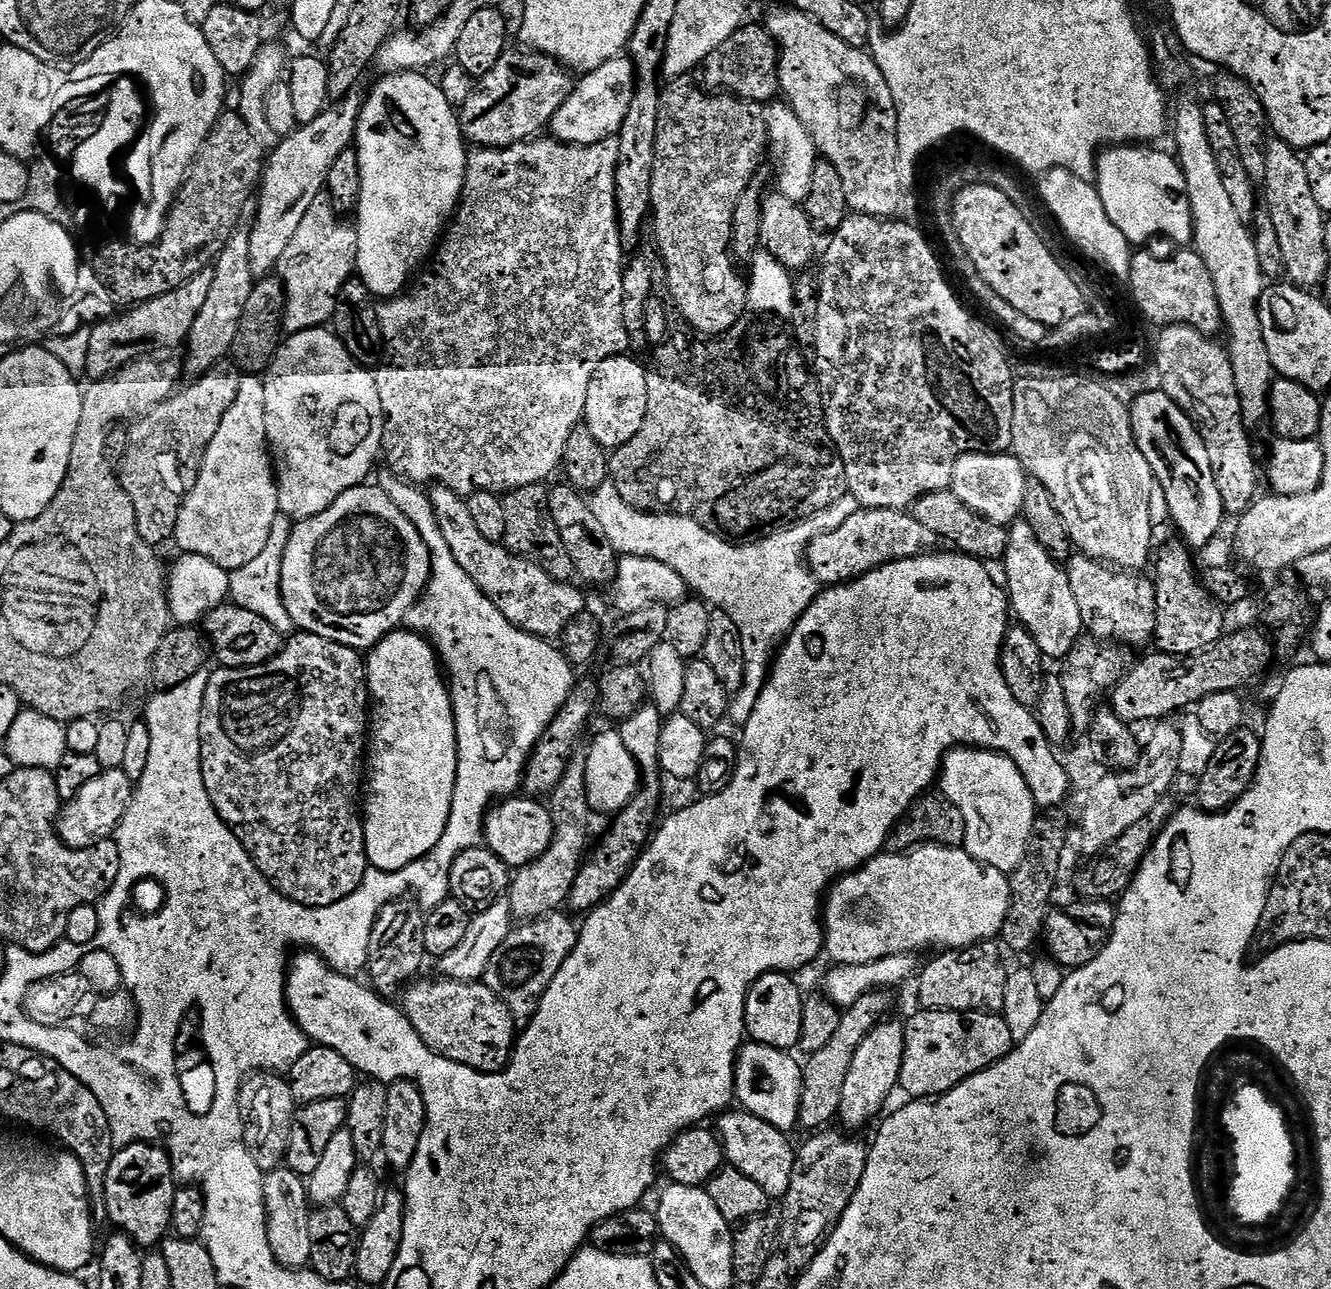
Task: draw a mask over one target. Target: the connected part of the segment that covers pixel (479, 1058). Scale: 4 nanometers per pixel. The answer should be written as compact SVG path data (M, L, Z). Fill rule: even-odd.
M451 978L424 979L417 979L409 987L413 988L405 994L402 1007L425 1042L432 1048L450 1054L453 1060L458 1060L461 1064L471 1064L473 1068L478 1068L481 1072L494 1072L508 1067L514 1056L518 1028L516 1032L516 1020L512 1017L511 1010L504 1005L503 998L494 989L487 988L487 983L484 982Z

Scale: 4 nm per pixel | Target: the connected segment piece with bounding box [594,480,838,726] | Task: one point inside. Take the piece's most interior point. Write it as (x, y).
(765, 586)

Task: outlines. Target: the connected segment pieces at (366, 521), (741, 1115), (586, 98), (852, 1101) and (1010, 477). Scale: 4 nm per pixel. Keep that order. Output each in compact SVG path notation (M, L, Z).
M361 486L346 490L326 510L322 510L316 516L310 516L293 523L292 533L289 536L289 544L286 546L285 556L282 558L281 590L289 605L300 603L310 615L317 616L326 627L341 628L344 632L353 632L360 640L379 642L403 623L404 615L410 607L408 596L416 598L423 593L431 578L434 565L432 565L430 558L431 545L424 541L420 532L418 532L417 525L408 517L408 512L405 509L400 509L382 489L368 487Z
M745 1110L732 1111L721 1113L716 1120L716 1132L724 1147L725 1159L735 1171L758 1182L770 1198L785 1197L792 1187L792 1174L798 1161L795 1145L792 1146L789 1137L768 1121Z
M628 58L614 59L593 72L583 73L575 81L566 102L558 106L550 125L551 135L565 144L597 144L602 140L613 139L626 120L636 81L633 61Z
M900 1026L884 1027L875 1028L858 1046L842 1088L839 1115L848 1116L852 1124L858 1123L859 1120L868 1120L871 1116L881 1115L884 1112L888 1087L891 1087L892 1081L900 1081L904 1057L904 1030Z
M984 450L960 456L955 462L952 479L955 491L978 500L976 506L979 511L983 512L983 515L1005 526L1023 513L1029 483L1027 469L1015 453Z

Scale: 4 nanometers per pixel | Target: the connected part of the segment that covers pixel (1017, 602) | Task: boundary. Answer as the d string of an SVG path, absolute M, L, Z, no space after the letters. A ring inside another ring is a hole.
M1026 522L1011 525L1008 533L1008 549L1003 554L1004 576L1008 579L1007 591L1010 593L1010 604L1021 625L1028 629L1039 651L1044 656L1053 656L1058 662L1071 654L1071 650L1082 637L1086 629L1082 610L1078 608L1078 598L1074 598L1074 590L1070 586L1067 572L1060 576L1056 572L1053 556L1044 556L1046 546L1036 548L1038 538L1034 530Z

